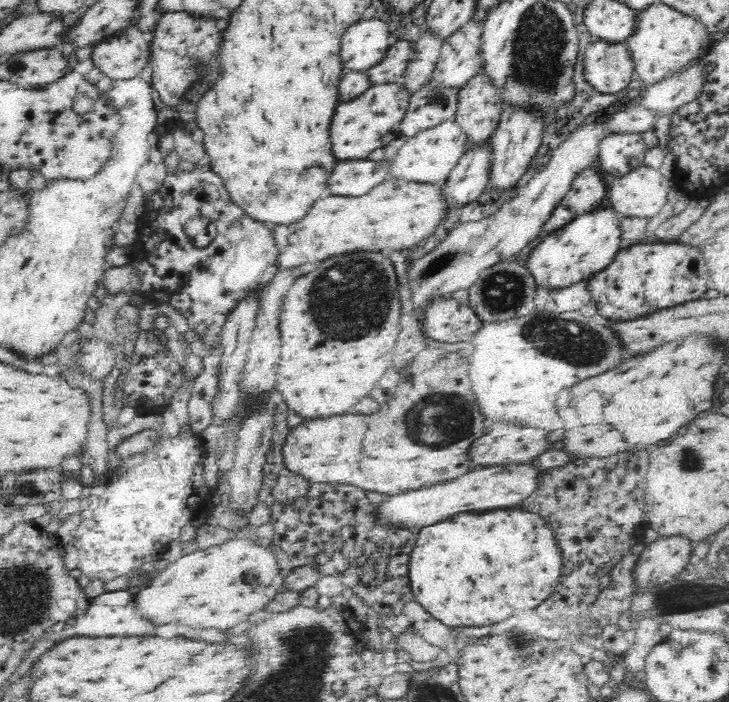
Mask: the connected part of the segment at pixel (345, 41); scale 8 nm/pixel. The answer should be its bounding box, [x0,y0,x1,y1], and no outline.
[340,22,387,71]

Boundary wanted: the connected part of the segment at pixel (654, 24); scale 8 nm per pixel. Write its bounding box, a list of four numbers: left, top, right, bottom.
[625,2,712,86]

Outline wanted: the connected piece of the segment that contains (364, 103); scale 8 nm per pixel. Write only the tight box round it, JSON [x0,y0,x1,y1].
[331,83,410,161]

